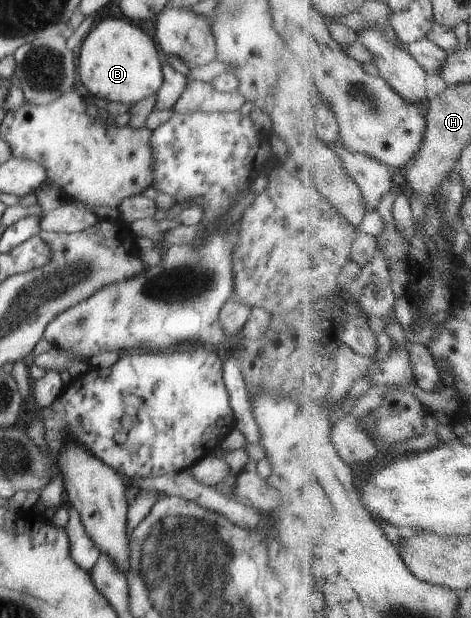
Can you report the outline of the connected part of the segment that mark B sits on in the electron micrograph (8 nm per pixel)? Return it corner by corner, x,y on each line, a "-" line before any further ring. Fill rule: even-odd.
102,18
94,29
90,29
77,49
81,84
96,98
133,107
144,97
158,93
164,83
157,46
155,39
136,27
135,23
118,18

